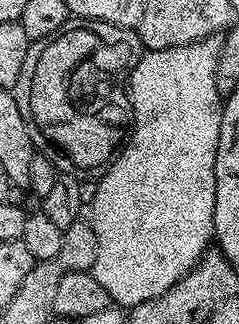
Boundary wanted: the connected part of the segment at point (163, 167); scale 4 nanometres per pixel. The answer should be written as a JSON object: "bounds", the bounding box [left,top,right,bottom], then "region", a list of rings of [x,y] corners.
{"bounds":[88,33,223,308],"region":[[[221,33],[210,34],[207,38],[201,38],[199,42],[184,44],[176,48],[164,48],[163,50],[146,50],[142,58],[136,64],[136,68],[130,73],[128,89],[130,91],[130,108],[132,111],[132,129],[118,152],[114,163],[107,170],[103,170],[97,179],[98,187],[94,190],[94,199],[89,199],[88,215],[92,223],[95,236],[98,238],[98,255],[92,269],[94,279],[98,281],[104,292],[108,292],[111,303],[115,307],[126,306],[133,308],[144,304],[144,300],[152,300],[172,284],[179,282],[182,277],[202,259],[202,255],[211,249],[214,236],[214,205],[216,204],[216,148],[220,136],[220,124],[222,123],[223,95],[218,94],[216,88],[217,58],[220,56],[223,35]]]}

